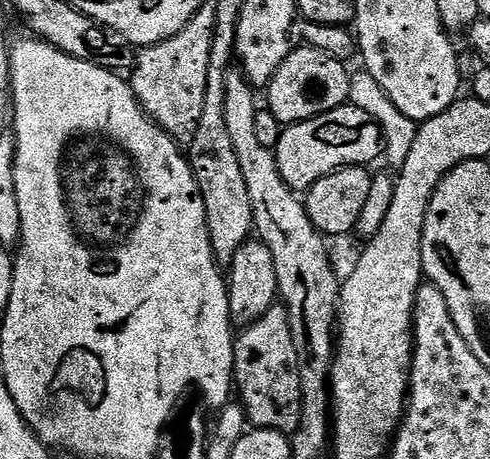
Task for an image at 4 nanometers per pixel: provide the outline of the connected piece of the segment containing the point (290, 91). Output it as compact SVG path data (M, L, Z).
M299 48L289 54L289 58L285 58L281 70L277 70L277 74L271 79L265 92L266 107L271 109L271 113L284 126L300 124L329 110L337 110L341 105L348 103L350 98L352 73L347 72L347 68L348 65L344 61L333 58L320 48Z

